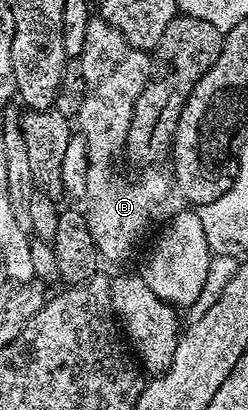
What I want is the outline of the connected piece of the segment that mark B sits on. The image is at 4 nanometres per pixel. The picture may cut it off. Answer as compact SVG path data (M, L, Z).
M90 18L87 41L79 56L85 78L85 96L75 123L81 126L78 127L79 133L87 145L87 218L91 237L95 237L97 254L102 260L127 258L140 245L141 239L148 240L158 224L170 214L169 194L174 194L175 184L168 170L149 169L146 175L138 179L128 179L117 168L117 162L123 159L135 101L155 75L149 58L150 52L132 47L127 37L123 37L123 33L119 33L119 29L115 29L107 20Z

